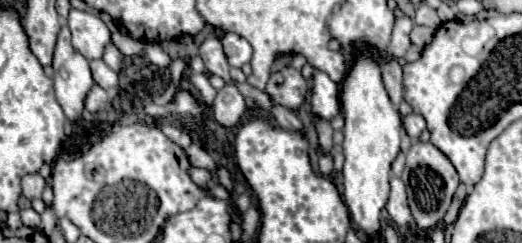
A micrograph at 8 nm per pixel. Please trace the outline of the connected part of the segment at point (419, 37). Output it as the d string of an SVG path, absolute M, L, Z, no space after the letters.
M414 26L414 28L412 28L412 34L410 34L410 40L412 40L416 46L424 48L424 46L432 40L432 36L434 36L434 28L428 28L428 26Z

